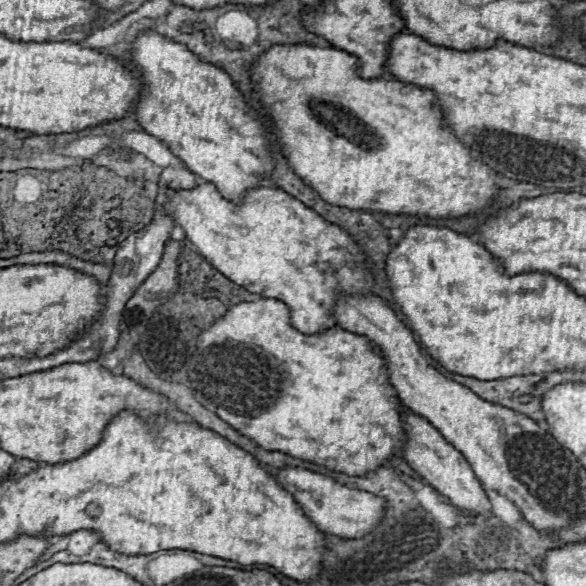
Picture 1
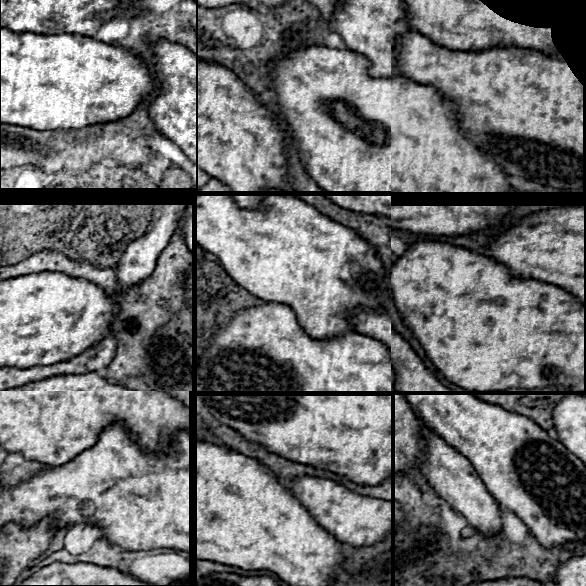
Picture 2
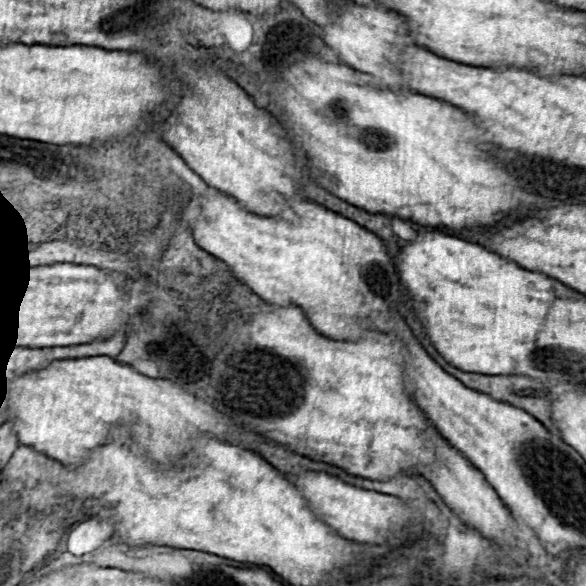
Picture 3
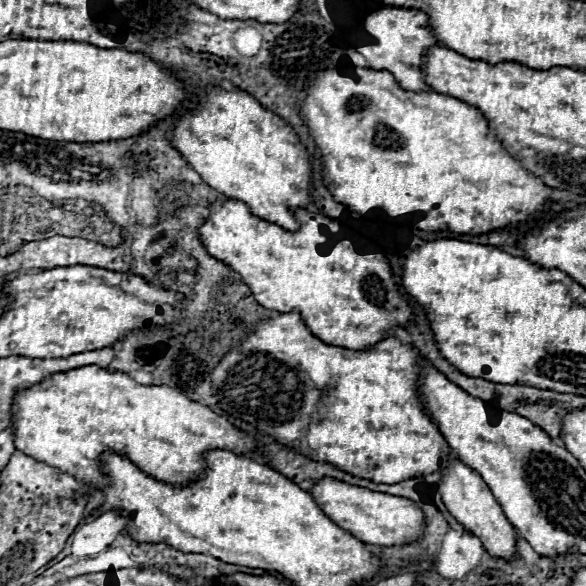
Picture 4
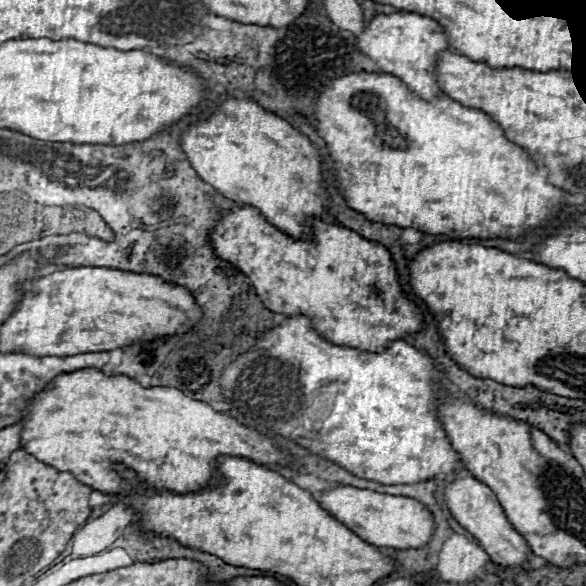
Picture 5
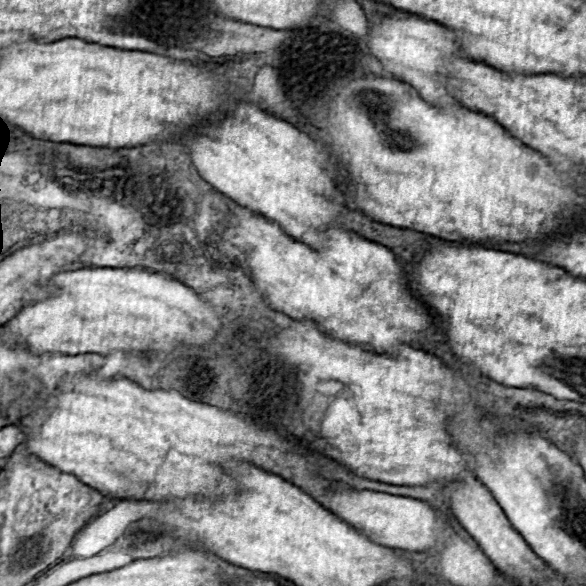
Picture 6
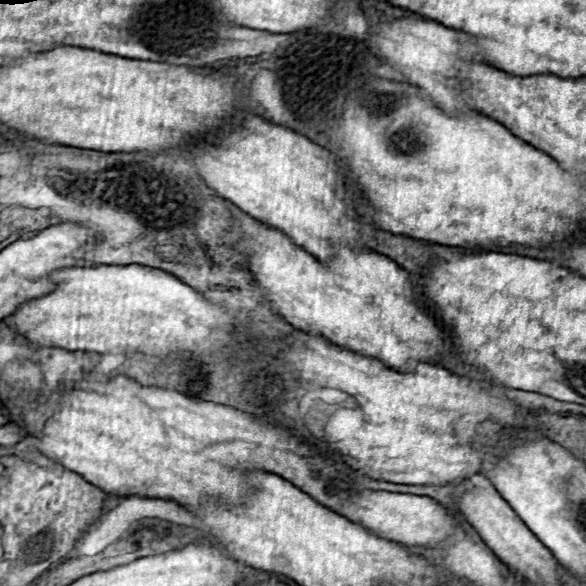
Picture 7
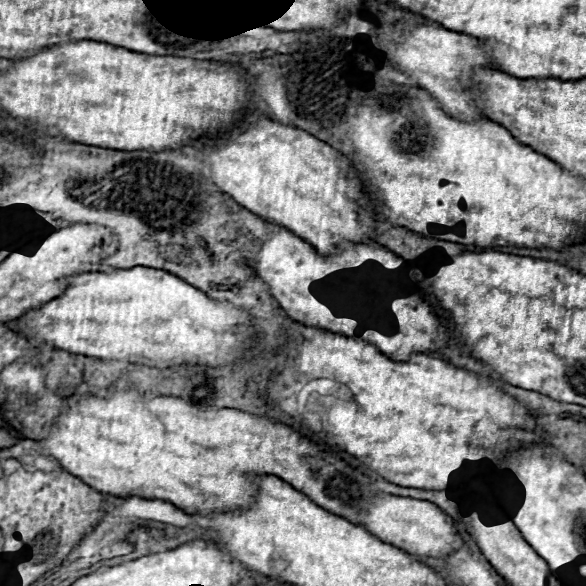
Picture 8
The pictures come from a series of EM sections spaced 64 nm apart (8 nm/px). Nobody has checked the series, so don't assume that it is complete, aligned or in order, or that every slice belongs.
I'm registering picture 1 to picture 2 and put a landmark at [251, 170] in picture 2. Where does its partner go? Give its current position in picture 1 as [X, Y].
[249, 175]

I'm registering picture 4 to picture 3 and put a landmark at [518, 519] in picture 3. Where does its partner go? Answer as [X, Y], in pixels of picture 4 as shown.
[509, 518]

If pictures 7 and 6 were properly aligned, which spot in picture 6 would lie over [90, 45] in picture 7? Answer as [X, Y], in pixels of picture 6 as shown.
[96, 38]

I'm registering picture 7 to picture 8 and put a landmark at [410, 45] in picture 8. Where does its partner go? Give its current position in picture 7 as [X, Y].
[409, 43]

